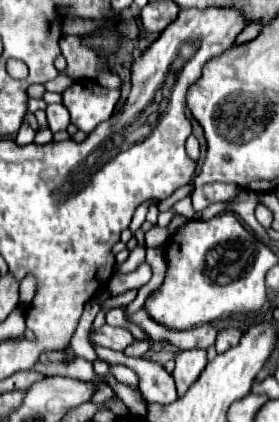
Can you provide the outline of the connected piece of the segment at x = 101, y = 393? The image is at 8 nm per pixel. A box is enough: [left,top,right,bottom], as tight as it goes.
[92,381,116,403]

